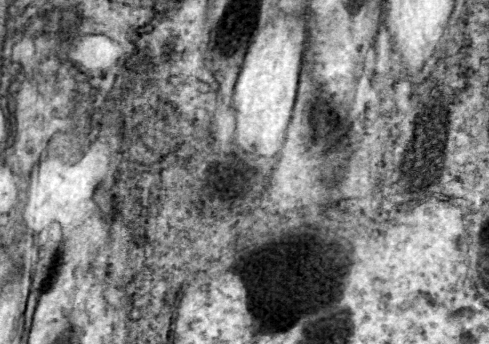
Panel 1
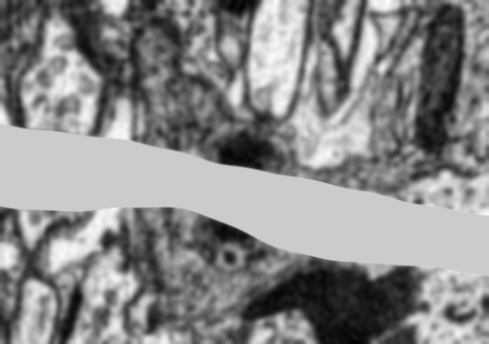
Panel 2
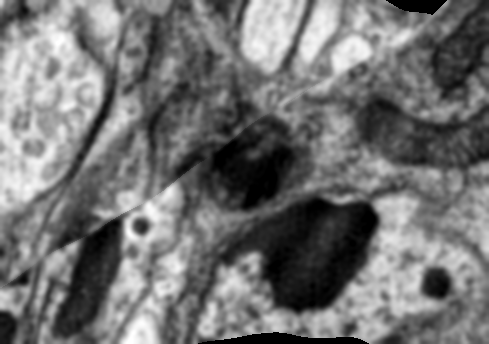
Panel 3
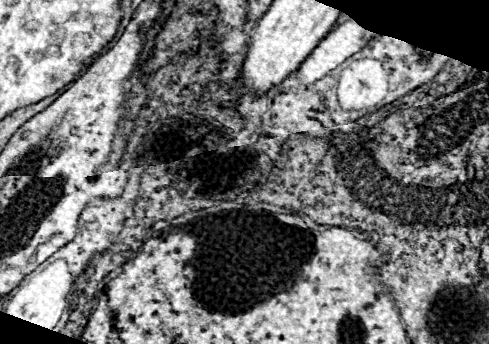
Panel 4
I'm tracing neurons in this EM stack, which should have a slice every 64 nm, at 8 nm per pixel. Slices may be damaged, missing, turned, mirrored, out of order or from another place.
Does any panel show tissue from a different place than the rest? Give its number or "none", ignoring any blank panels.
none

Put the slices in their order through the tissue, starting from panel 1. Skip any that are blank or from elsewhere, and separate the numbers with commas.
1, 2, 4, 3

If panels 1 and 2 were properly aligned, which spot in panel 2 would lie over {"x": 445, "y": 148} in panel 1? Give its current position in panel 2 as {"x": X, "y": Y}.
{"x": 456, "y": 109}

